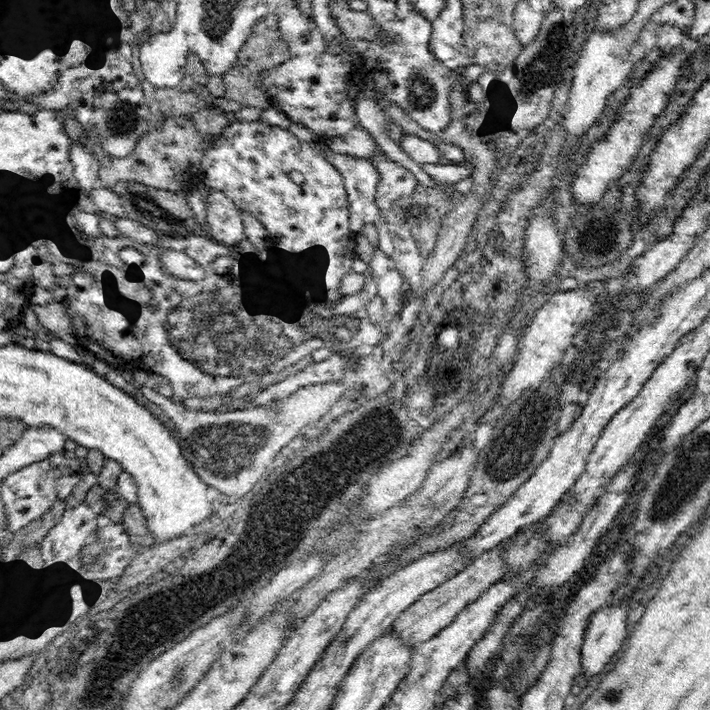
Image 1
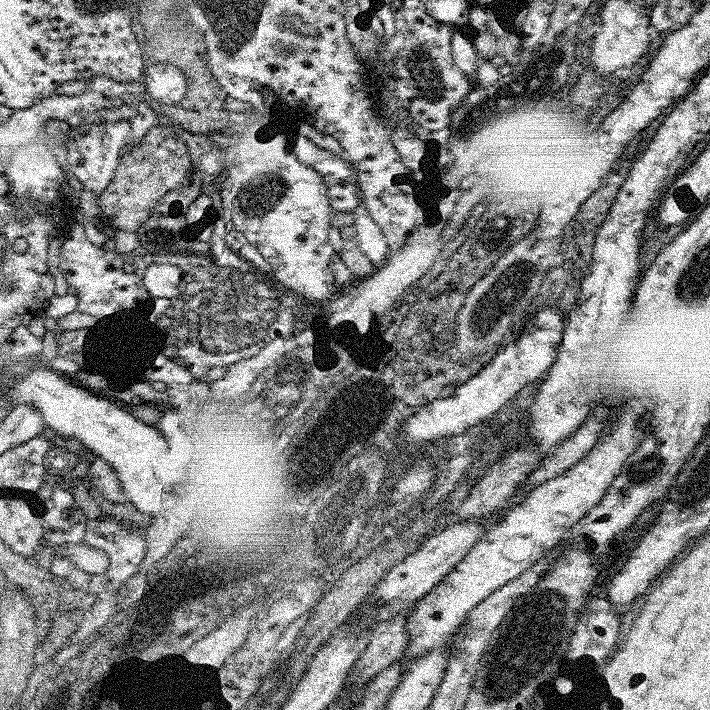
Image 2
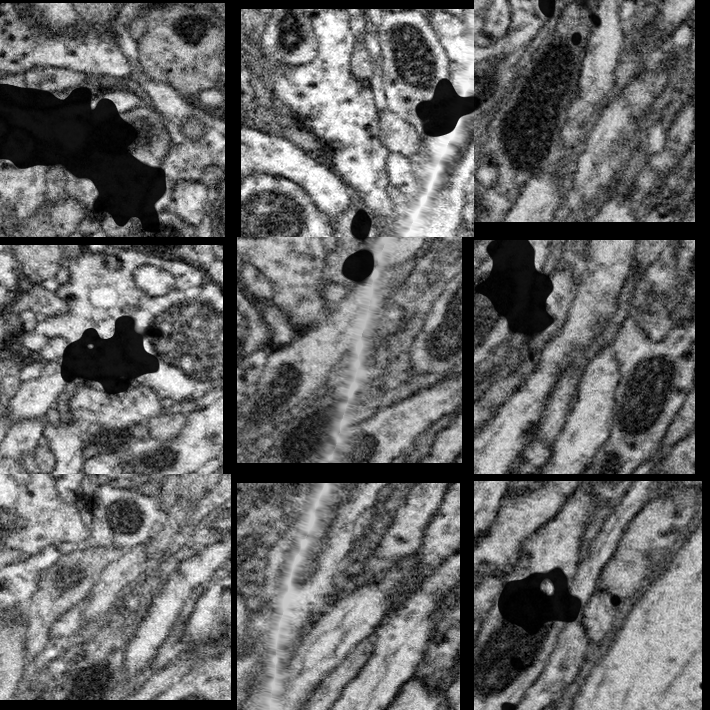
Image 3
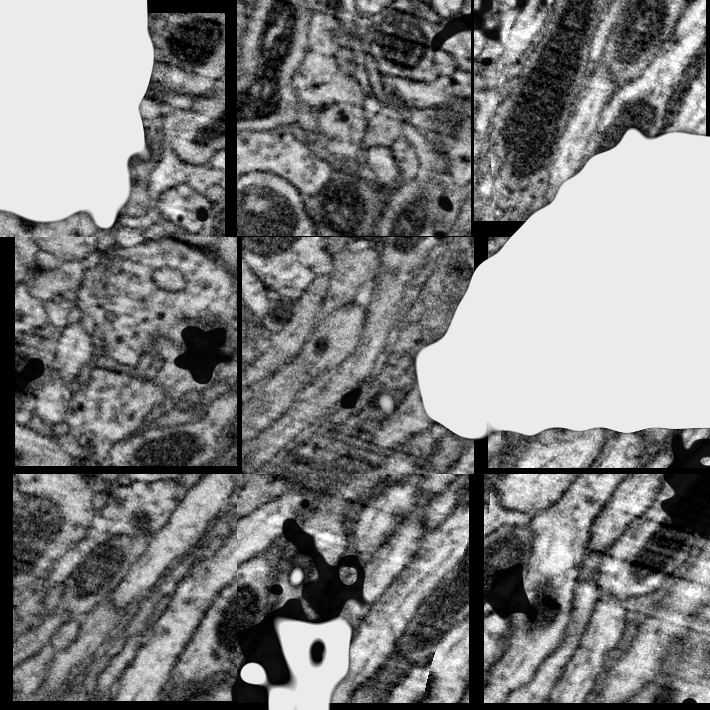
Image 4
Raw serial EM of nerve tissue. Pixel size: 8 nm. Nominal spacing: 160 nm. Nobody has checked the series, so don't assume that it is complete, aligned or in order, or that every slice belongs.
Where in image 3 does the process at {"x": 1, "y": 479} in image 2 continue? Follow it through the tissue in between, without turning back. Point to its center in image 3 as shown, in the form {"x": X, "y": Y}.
{"x": 23, "y": 438}

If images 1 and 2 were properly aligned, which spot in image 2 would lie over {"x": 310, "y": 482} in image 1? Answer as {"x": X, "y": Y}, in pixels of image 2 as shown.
{"x": 320, "y": 462}

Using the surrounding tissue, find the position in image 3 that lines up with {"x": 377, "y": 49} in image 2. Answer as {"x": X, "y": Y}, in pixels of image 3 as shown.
{"x": 379, "y": 66}

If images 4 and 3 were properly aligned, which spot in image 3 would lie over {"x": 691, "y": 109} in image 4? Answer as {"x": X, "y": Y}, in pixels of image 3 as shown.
{"x": 680, "y": 113}

